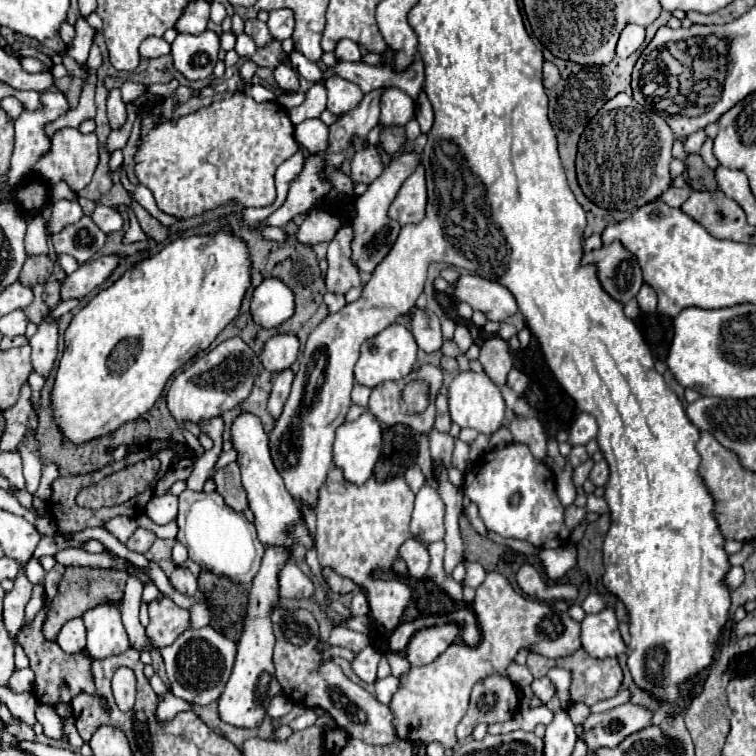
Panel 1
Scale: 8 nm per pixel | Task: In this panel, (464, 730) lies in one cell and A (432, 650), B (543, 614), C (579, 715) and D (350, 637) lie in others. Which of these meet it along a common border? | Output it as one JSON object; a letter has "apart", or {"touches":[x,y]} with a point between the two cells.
{"A":"apart","B":{"touches":[469,700]},"C":"apart","D":"apart"}

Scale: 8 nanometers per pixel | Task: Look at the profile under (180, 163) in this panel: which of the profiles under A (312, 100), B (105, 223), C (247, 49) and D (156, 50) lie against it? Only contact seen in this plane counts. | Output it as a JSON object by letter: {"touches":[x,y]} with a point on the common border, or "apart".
{"A":{"touches":[288,118]},"B":"apart","C":"apart","D":"apart"}

